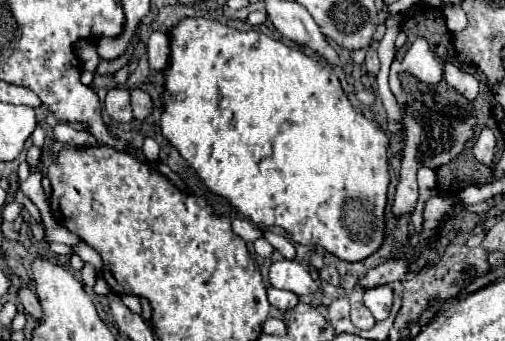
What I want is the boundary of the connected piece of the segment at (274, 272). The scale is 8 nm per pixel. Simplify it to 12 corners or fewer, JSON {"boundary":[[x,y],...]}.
{"boundary":[[293,260],[273,262],[269,284],[297,296],[311,294],[317,284]]}

